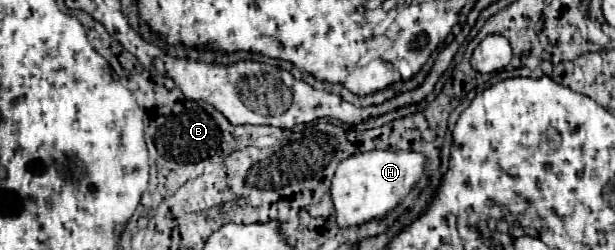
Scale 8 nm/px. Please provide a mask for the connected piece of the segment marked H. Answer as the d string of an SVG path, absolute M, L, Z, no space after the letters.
M371 150L349 156L337 166L331 182L331 200L335 206L337 226L349 228L385 218L415 188L423 172L425 156L415 150Z

